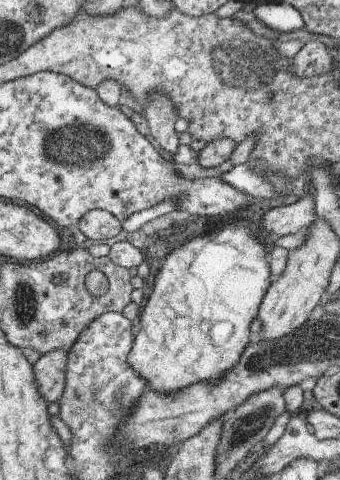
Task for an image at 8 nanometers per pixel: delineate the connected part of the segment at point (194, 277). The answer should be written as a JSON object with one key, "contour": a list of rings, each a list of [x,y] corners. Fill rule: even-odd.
{"contour":[[[249,220],[234,223],[224,221],[221,228],[177,246],[155,274],[153,292],[145,302],[136,326],[138,332],[127,356],[127,364],[147,382],[147,390],[171,394],[203,380],[217,380],[241,360],[241,354],[254,339],[250,325],[272,283],[269,253],[262,235],[253,230]]]}

